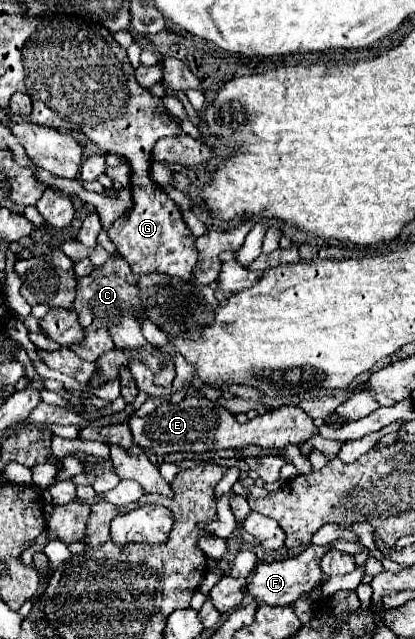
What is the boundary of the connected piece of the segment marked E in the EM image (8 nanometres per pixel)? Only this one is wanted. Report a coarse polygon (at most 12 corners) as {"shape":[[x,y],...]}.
{"shape":[[188,396],[130,416],[134,444],[164,456],[244,448],[284,450],[318,436],[298,406],[240,424]]}

